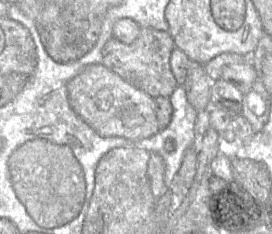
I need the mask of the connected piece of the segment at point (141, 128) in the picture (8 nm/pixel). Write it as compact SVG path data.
M103 64L89 65L72 78L67 83L67 94L72 110L102 137L141 140L160 130L154 99Z

